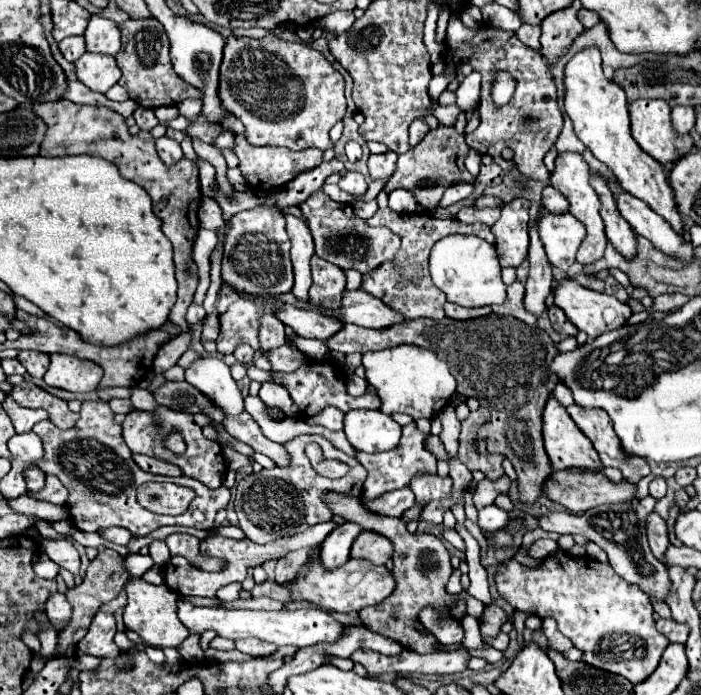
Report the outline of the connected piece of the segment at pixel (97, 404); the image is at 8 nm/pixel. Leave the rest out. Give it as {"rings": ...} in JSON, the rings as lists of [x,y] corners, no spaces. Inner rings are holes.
{"rings":[[[102,400],[82,402],[80,422],[72,430],[58,430],[49,420],[38,422],[32,430],[40,436],[44,445],[44,456],[42,460],[36,462],[36,466],[44,474],[54,474],[66,486],[68,490],[66,506],[68,506],[70,518],[74,526],[82,532],[98,532],[100,528],[122,526],[130,530],[134,538],[138,538],[138,536],[148,536],[150,532],[166,524],[182,524],[182,526],[208,530],[214,522],[216,512],[226,508],[230,500],[230,490],[226,486],[220,486],[218,490],[206,490],[202,482],[196,482],[194,478],[188,478],[188,476],[170,478],[170,476],[154,476],[150,472],[140,470],[140,466],[134,462],[132,452],[128,450],[122,438],[122,426],[114,421],[114,412],[110,410],[108,402],[102,402]],[[150,480],[190,486],[196,492],[196,496],[188,512],[180,516],[162,516],[162,514],[152,514],[144,510],[136,502],[136,490]]]}

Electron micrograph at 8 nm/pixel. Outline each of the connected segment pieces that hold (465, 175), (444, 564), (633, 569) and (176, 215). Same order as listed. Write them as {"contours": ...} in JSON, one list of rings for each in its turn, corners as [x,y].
{"contours":[[[[440,126],[436,130],[430,130],[426,134],[426,138],[416,148],[398,156],[396,172],[392,174],[392,178],[390,178],[390,182],[386,184],[384,190],[392,192],[396,188],[406,188],[416,196],[420,206],[434,212],[436,206],[440,204],[440,198],[442,198],[444,190],[450,184],[454,184],[458,180],[474,184],[474,176],[464,168],[466,148],[468,146],[464,142],[464,134],[458,134],[452,126]]],[[[328,494],[326,502],[328,502],[328,506],[332,508],[334,514],[342,516],[344,520],[360,524],[362,530],[372,530],[372,532],[382,534],[394,546],[396,560],[394,560],[392,574],[396,578],[396,590],[386,600],[382,600],[374,606],[366,606],[358,612],[364,626],[368,626],[370,630],[374,630],[374,632],[378,632],[386,638],[392,638],[392,640],[400,642],[404,648],[410,648],[414,652],[420,652],[420,654],[434,652],[436,638],[430,632],[420,634],[414,628],[414,622],[418,620],[418,612],[424,606],[434,606],[440,612],[450,612],[456,598],[458,598],[458,596],[448,596],[446,590],[444,590],[444,586],[450,578],[450,572],[452,572],[450,554],[444,548],[444,544],[432,534],[410,534],[406,530],[406,524],[400,518],[384,518],[384,516],[378,516],[378,514],[372,514],[372,512],[364,510],[360,498],[344,496],[344,494]]],[[[646,496],[638,502],[602,504],[584,512],[582,516],[574,516],[570,512],[546,512],[544,516],[538,518],[538,526],[546,532],[556,534],[582,534],[586,540],[600,544],[602,550],[608,554],[608,562],[612,564],[618,576],[622,576],[630,584],[640,586],[646,594],[664,600],[670,590],[668,570],[654,558],[646,538],[646,518],[654,510],[654,504],[656,500]]],[[[56,100],[56,102],[36,102],[30,106],[30,110],[44,120],[46,124],[46,136],[40,144],[40,156],[76,156],[76,154],[90,154],[100,156],[108,162],[112,162],[120,174],[126,180],[136,182],[142,186],[150,198],[152,198],[152,210],[162,222],[162,232],[174,246],[174,264],[176,264],[176,278],[178,278],[178,300],[170,312],[170,322],[178,324],[182,330],[188,328],[186,322],[186,310],[192,304],[196,286],[198,286],[198,274],[196,264],[192,260],[192,246],[194,238],[198,234],[198,218],[196,212],[200,208],[202,192],[200,192],[200,180],[198,180],[198,168],[188,158],[182,158],[176,162],[176,166],[164,166],[160,162],[158,152],[154,148],[154,138],[150,132],[138,132],[132,136],[128,132],[128,126],[124,122],[124,116],[116,114],[110,108],[102,106],[82,106],[68,100]]]]}

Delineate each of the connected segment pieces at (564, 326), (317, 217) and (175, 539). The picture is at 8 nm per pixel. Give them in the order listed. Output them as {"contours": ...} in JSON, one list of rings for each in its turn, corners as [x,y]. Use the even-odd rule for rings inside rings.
{"contours":[[[[552,306],[548,308],[548,316],[550,316],[550,322],[552,322],[552,328],[564,336],[576,336],[578,330],[576,326],[572,326],[572,322],[568,322],[566,314],[558,308],[558,306]]],[[[316,190],[308,200],[304,200],[300,210],[314,238],[314,254],[330,264],[336,264],[340,270],[354,268],[360,274],[368,274],[388,258],[394,258],[396,250],[400,248],[400,236],[384,226],[368,226],[366,220],[354,214],[354,208],[350,204],[334,202],[324,190]]],[[[170,534],[166,538],[166,544],[168,544],[172,556],[184,556],[186,560],[190,560],[192,566],[196,566],[200,570],[218,572],[218,570],[224,568],[222,560],[200,554],[200,540],[194,538],[194,536],[188,536],[188,534]]]]}

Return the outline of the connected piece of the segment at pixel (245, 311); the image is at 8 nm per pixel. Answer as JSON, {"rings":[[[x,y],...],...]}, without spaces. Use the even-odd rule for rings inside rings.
{"rings":[[[236,300],[222,316],[222,332],[216,340],[220,354],[232,354],[238,344],[250,344],[254,350],[260,350],[258,342],[258,320],[260,314],[272,314],[270,306],[256,304],[250,300]]]}

